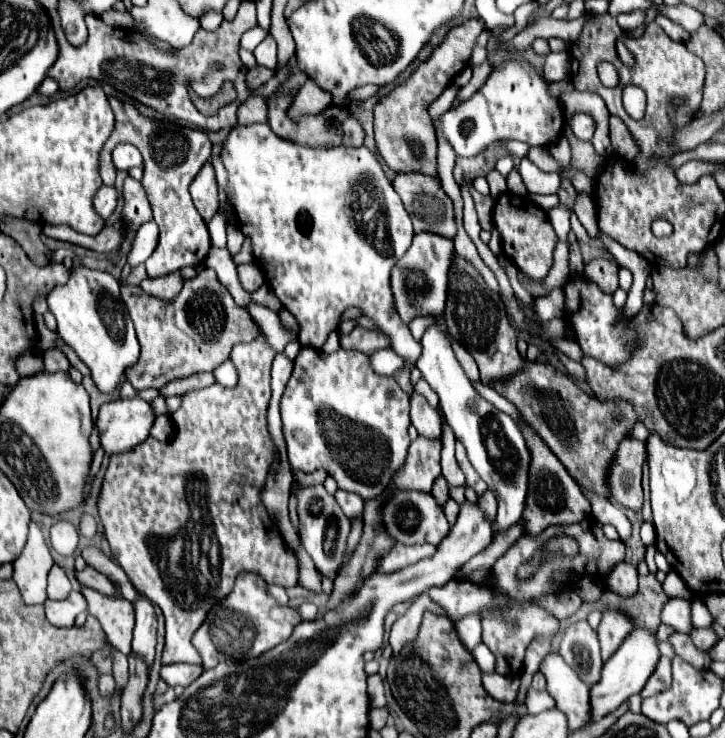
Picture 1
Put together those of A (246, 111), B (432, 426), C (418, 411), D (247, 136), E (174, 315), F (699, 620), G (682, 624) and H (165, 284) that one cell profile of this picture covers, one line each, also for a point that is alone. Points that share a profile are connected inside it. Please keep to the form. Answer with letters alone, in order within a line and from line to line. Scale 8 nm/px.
A
B C
D
E
F
G
H

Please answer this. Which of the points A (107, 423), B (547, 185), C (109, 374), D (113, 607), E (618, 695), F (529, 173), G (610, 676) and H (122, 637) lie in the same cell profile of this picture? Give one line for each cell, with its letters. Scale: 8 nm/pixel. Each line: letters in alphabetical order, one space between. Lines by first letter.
A
B F
C
D H
E G

